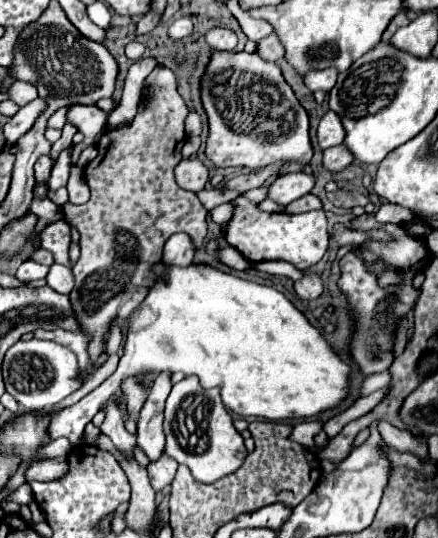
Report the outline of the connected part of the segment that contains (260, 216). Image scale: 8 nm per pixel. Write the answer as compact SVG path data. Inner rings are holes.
M243 195L232 201L235 206L229 222L221 226L223 238L229 246L237 248L245 260L263 262L263 260L285 260L299 270L307 270L317 264L329 246L327 217L323 209L311 210L301 214L267 213Z

